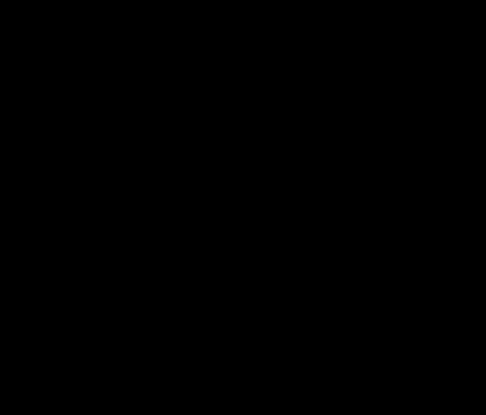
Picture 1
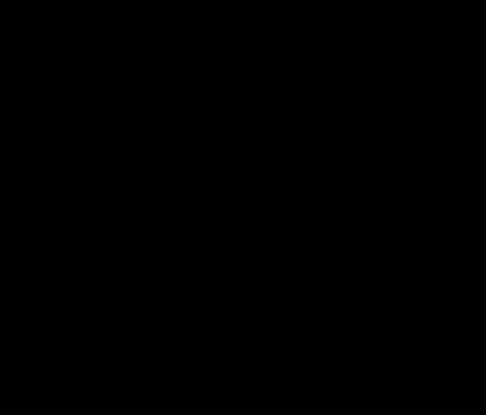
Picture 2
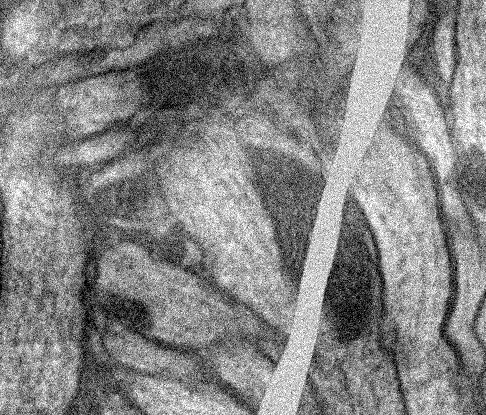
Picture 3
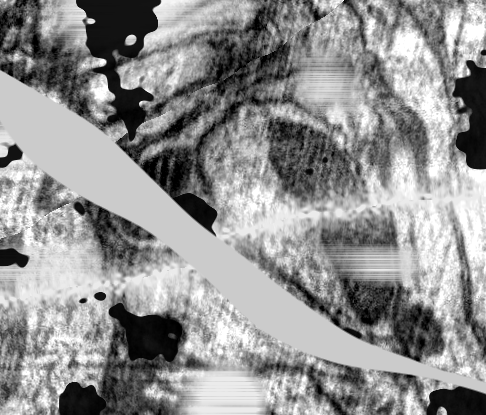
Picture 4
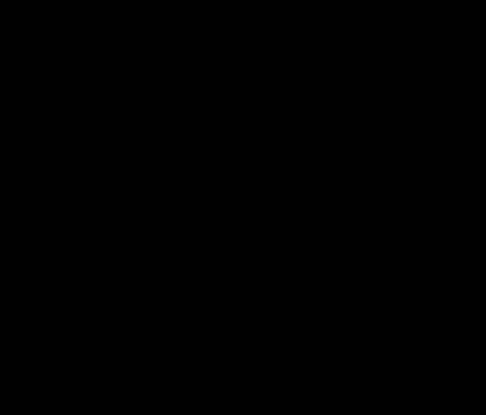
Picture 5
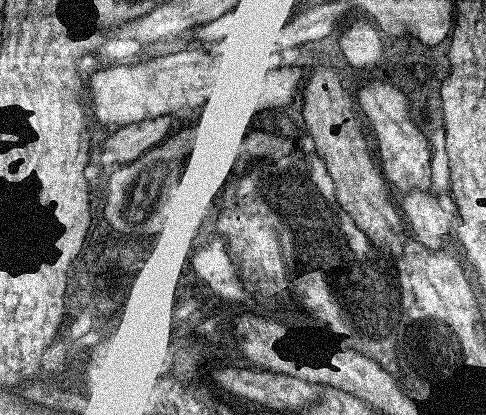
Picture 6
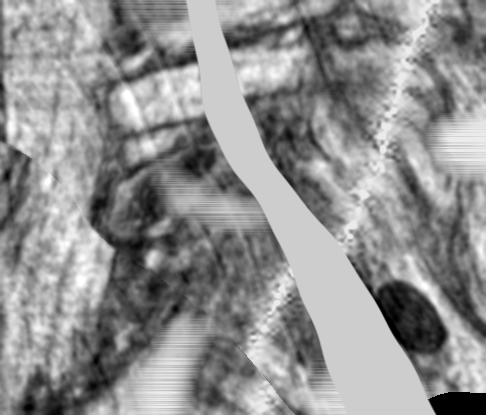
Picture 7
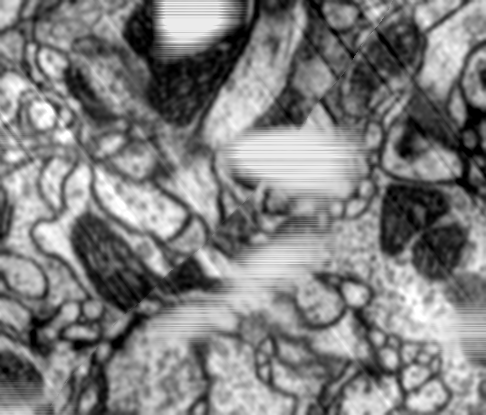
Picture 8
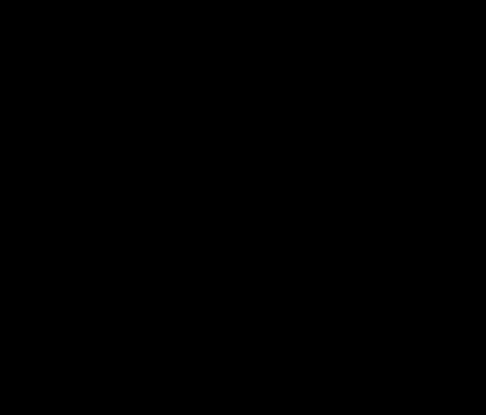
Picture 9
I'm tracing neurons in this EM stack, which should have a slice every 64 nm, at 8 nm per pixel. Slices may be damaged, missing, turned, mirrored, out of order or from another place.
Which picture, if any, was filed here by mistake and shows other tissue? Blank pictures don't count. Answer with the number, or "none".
8

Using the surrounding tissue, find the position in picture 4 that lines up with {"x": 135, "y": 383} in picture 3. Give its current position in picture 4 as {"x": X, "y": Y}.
{"x": 168, "y": 401}

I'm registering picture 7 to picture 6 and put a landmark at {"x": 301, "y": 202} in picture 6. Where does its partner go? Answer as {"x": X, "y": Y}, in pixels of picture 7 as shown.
{"x": 302, "y": 187}

